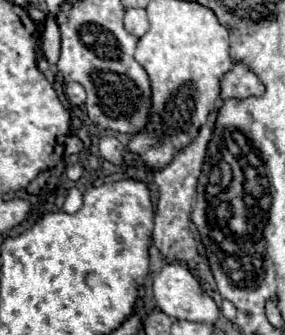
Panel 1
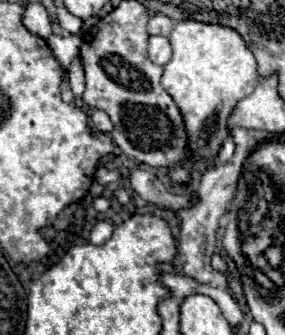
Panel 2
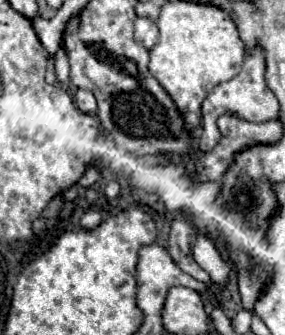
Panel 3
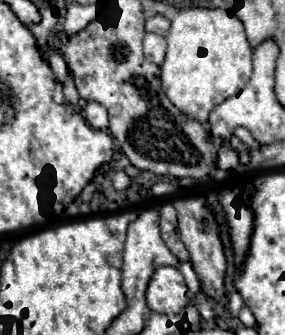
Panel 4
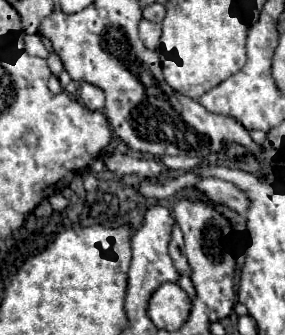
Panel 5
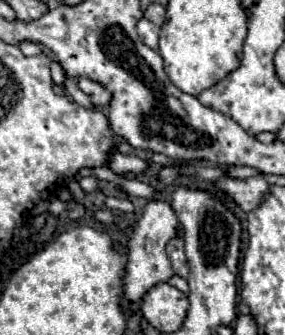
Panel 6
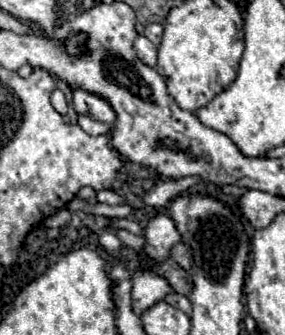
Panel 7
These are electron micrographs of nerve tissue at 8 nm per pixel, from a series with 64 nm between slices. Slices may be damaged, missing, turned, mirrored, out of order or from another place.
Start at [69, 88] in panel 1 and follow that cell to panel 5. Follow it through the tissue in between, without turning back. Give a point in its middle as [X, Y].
[94, 98]

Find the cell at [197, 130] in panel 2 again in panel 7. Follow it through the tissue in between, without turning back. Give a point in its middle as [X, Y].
[203, 41]

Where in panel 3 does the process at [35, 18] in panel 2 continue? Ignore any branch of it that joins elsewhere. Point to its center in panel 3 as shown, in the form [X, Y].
[23, 0]

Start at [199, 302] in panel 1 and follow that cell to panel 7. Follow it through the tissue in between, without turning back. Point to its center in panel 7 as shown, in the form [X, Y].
[167, 328]

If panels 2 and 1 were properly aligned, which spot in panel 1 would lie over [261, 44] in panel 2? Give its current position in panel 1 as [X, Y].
[237, 17]

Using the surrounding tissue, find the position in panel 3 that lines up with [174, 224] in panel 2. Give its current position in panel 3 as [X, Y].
[164, 215]

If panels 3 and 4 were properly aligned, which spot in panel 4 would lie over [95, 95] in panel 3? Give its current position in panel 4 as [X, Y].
[106, 113]

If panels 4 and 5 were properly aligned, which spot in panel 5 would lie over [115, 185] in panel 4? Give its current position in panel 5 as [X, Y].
[109, 170]

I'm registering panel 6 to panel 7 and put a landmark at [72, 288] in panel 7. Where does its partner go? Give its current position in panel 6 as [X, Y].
[69, 267]

